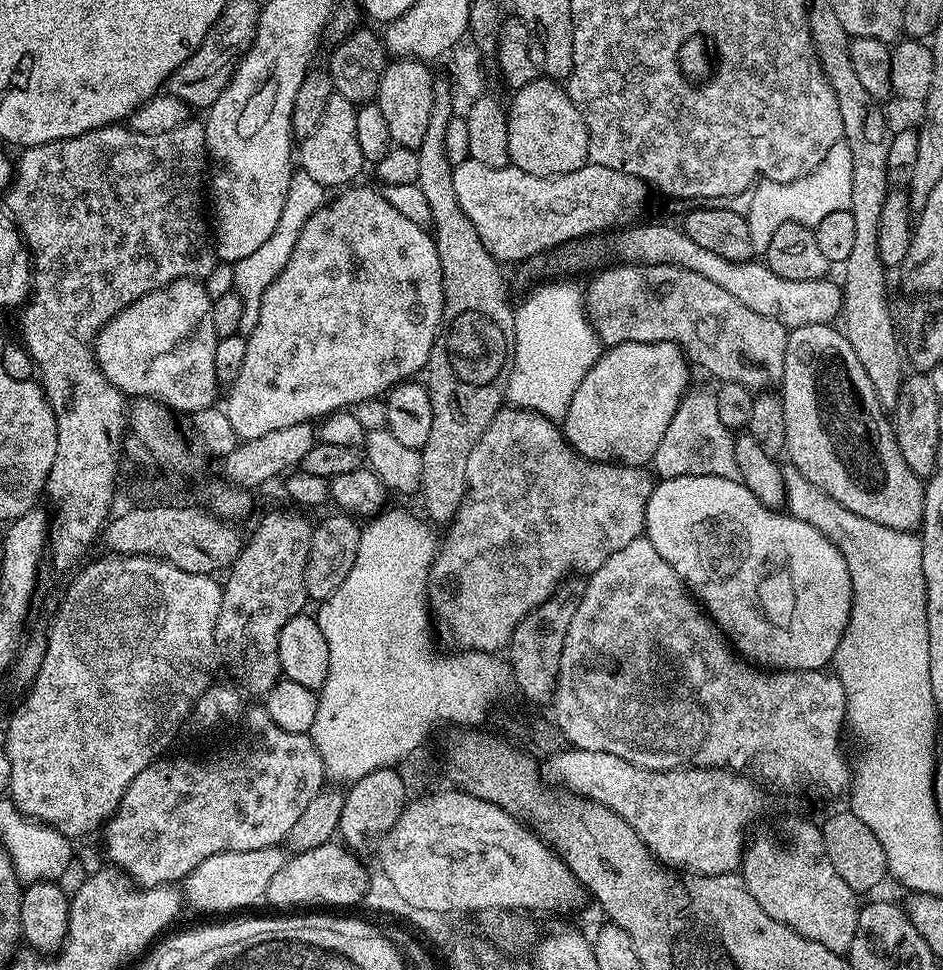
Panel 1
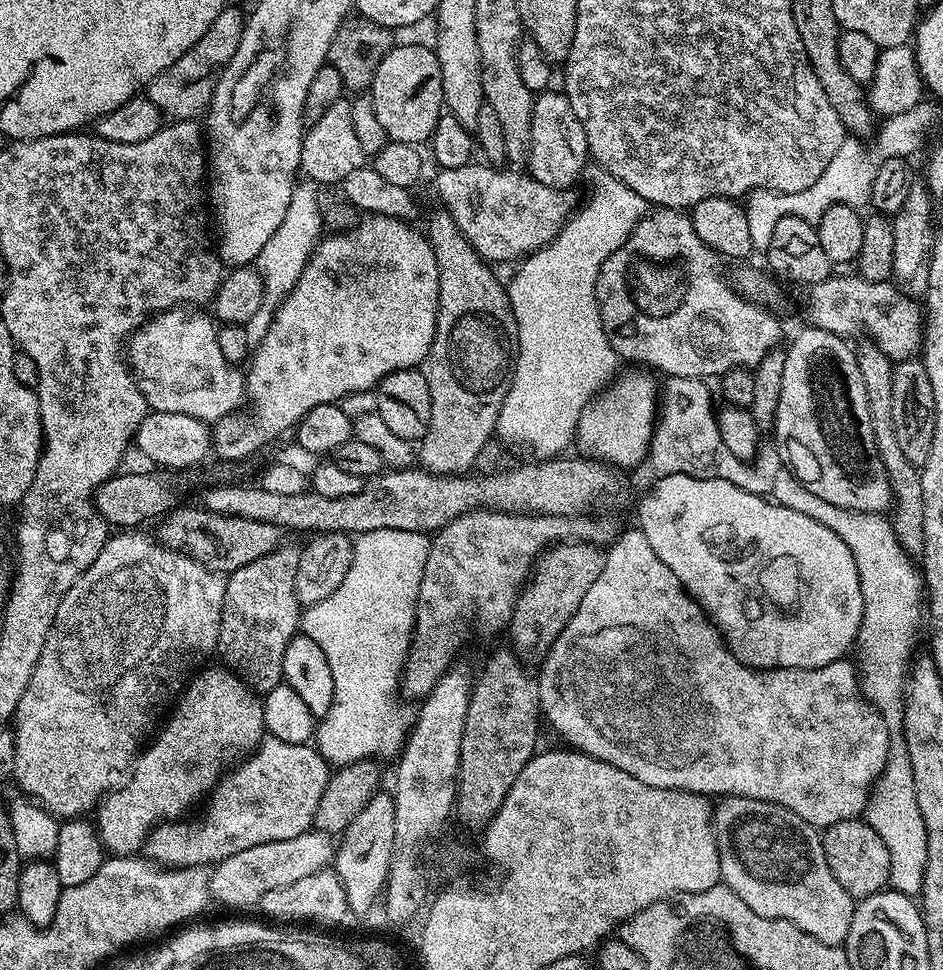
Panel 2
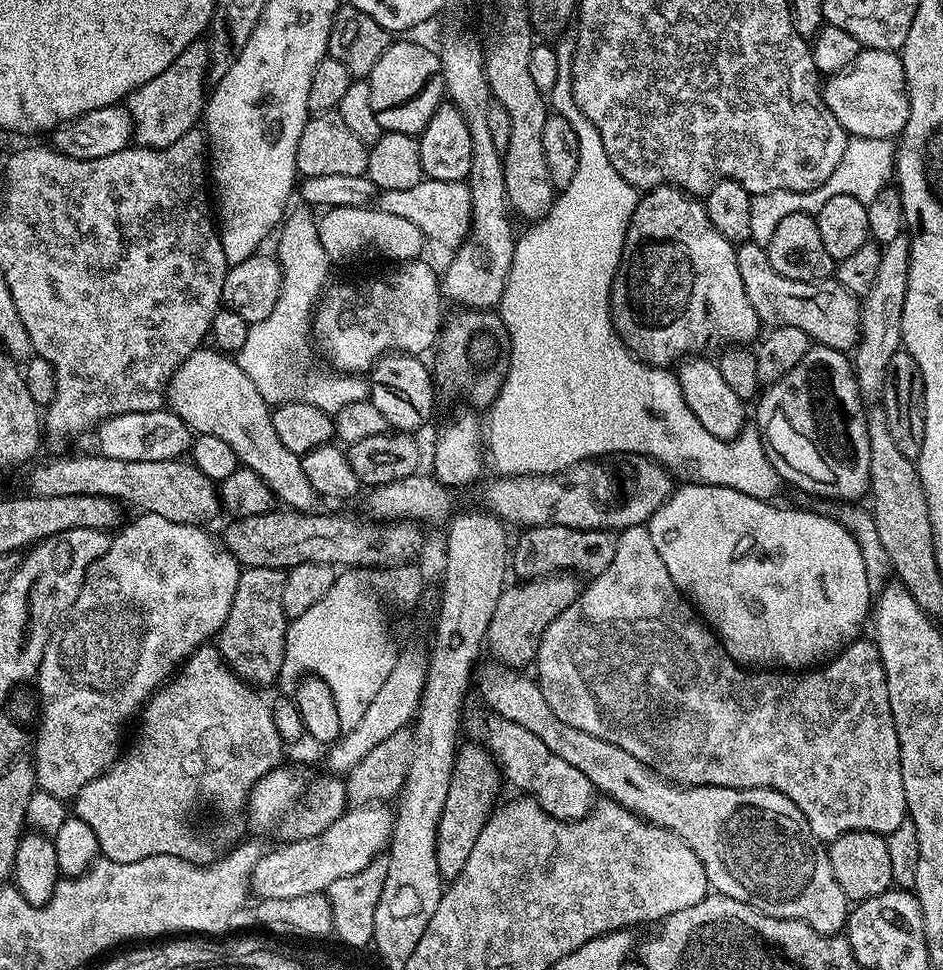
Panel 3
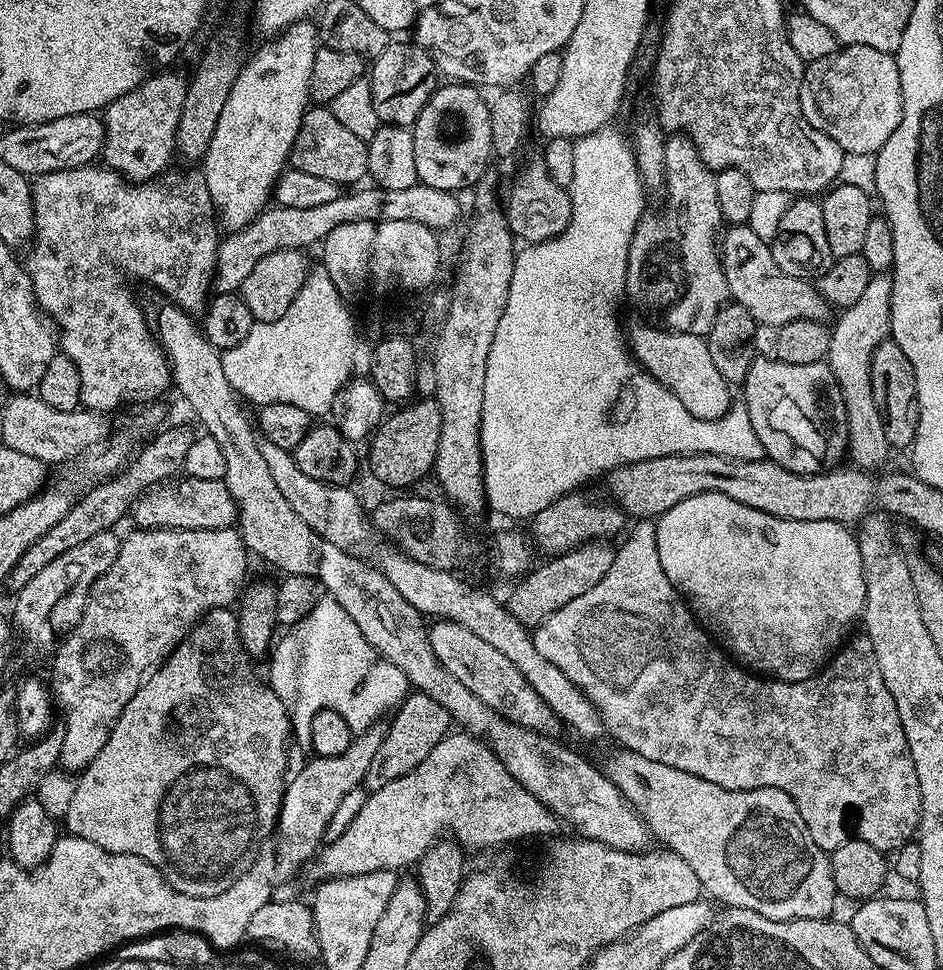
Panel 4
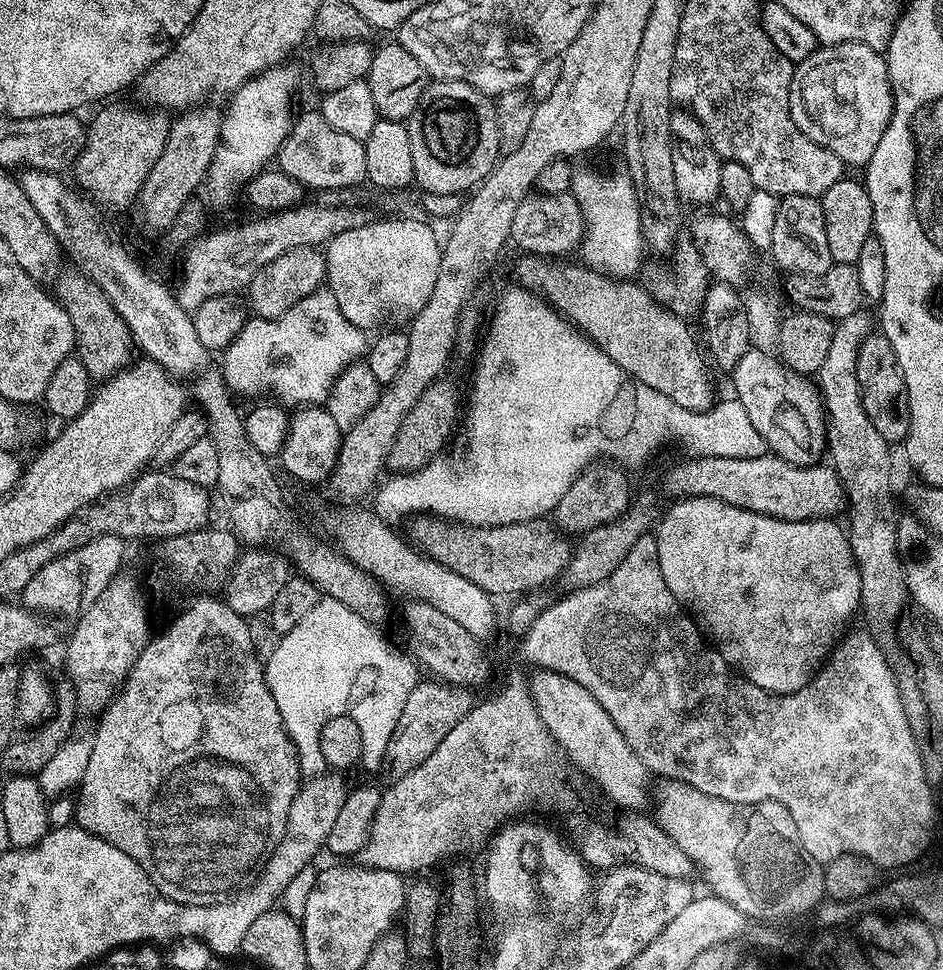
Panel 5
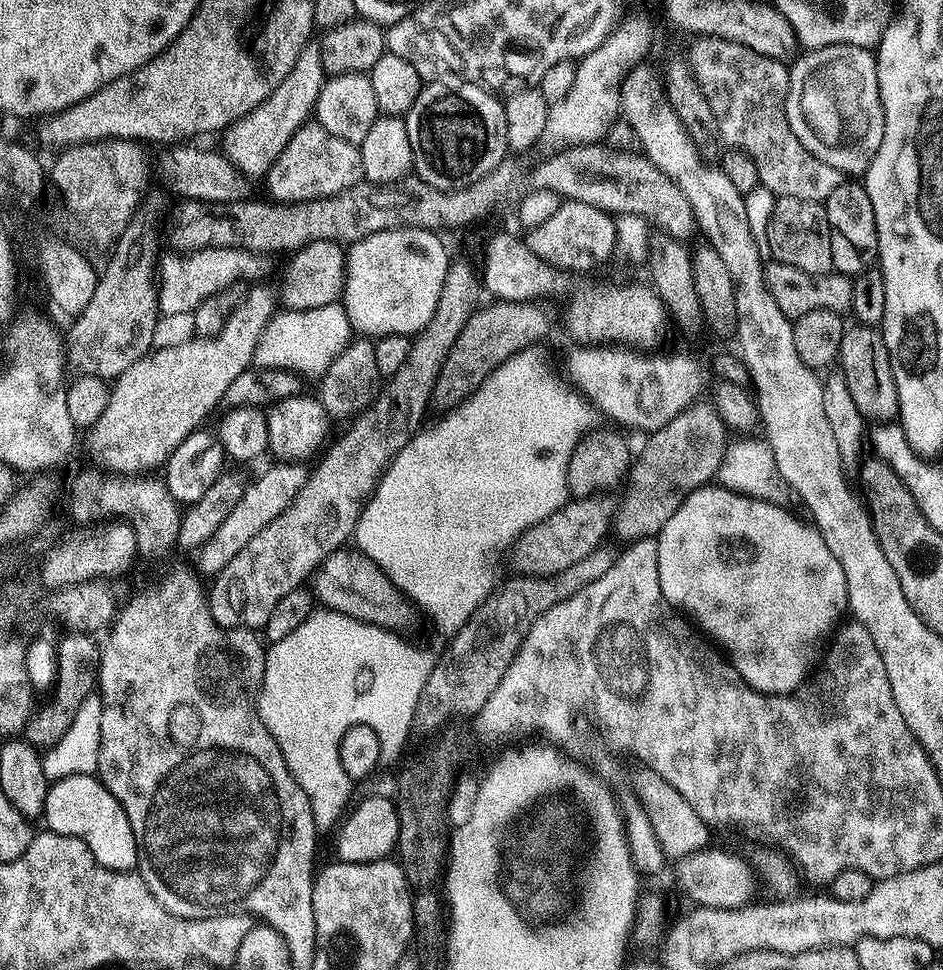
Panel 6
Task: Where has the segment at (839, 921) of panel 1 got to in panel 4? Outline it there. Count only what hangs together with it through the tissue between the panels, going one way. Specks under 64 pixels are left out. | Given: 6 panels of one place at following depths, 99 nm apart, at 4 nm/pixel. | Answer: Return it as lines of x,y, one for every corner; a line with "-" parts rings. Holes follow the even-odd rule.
436,620
429,627
428,637
430,646
434,646
434,658
438,658
438,662
442,662
442,666
446,666
446,670
450,670
450,674
454,674
454,678
470,690
470,694
478,694
478,698
482,698
482,702
486,702
486,706
490,706
499,716
532,732
541,732
543,736
556,738
561,735
562,725
554,710
550,710
538,690
522,678
522,670
518,670
506,654
490,646
490,642
478,638
478,634
453,620
-
616,750
616,753
605,764
602,764
602,771
610,778
610,782
614,782
614,786
618,786
620,793
628,799
635,812
644,819
653,837
657,841
661,840
664,843
661,845
667,851
677,852
682,858
682,862
686,862
686,866
690,866
690,870
694,870
694,874
698,874
701,889
713,901
721,900
728,908
754,910
758,914
762,914
762,918
771,920
826,920
833,915
832,907
835,906
836,900
838,901
838,893
834,886
832,861
829,853
821,850
814,842
814,838
810,838
810,830
806,826
806,822
802,822
802,814
798,814
798,806
794,806
790,794
777,788
726,790
722,786
714,786
714,782
706,782
706,778
694,778
694,774
686,774
686,770
674,770
674,766
665,766
663,762
653,762
650,758
642,758
642,754
634,754
627,750

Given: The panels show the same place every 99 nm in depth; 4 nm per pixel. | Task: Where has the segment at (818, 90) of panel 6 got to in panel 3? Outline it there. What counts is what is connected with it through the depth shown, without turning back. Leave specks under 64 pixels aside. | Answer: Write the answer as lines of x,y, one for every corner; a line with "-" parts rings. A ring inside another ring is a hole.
864,48
847,70
829,75
823,81
822,95
830,114
838,118
852,138
892,140
903,132
910,114
904,62
899,51

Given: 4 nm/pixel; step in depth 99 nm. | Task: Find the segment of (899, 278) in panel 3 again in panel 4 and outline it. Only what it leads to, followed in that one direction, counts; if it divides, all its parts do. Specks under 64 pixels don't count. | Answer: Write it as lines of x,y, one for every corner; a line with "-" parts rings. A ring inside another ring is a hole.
874,274
870,278
870,286
858,297
854,306
843,309
831,325
830,346
826,361
840,387
844,405
846,406
846,426
848,427
848,456
851,463
860,470
876,470
890,453
890,445
886,438
884,419
880,408
874,402
872,389
872,370
870,362
874,350
883,340
889,339
892,331
890,322
890,298
892,297
892,278
888,274

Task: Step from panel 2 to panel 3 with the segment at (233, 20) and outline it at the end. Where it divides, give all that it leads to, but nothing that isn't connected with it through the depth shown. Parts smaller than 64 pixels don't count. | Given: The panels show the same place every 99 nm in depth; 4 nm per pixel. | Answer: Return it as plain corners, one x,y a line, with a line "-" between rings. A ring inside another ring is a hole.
198,39
186,46
186,50
182,50
182,54
178,54
178,58
174,58
174,62
170,62
170,66
162,70
162,74
144,81
138,91
130,93
126,107
132,115
132,130
137,145
145,148
165,148
178,142
182,134
201,123
206,103
204,84
209,83
209,63
207,43

